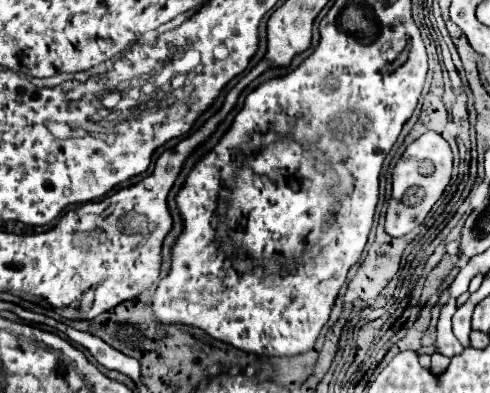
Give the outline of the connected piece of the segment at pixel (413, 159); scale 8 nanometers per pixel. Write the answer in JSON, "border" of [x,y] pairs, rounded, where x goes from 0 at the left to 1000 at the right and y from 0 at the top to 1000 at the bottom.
{"border":[[[869,336],[845,356],[812,407],[800,448],[800,509],[792,519],[788,590],[804,606],[829,601],[853,580],[873,550],[878,529],[894,514],[922,443],[922,377],[894,336]]]}

